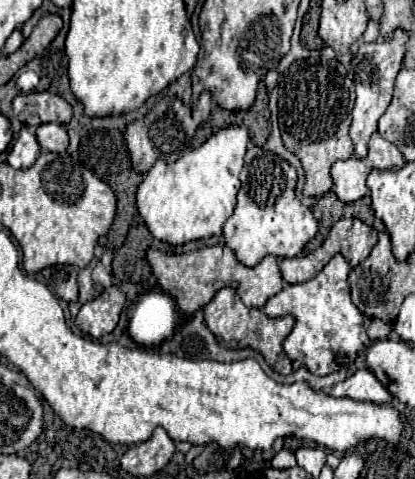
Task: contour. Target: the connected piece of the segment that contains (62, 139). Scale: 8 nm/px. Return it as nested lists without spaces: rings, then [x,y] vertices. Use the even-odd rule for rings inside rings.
[[[40,124],[36,138],[46,152],[64,152],[68,148],[68,132],[62,124]]]

